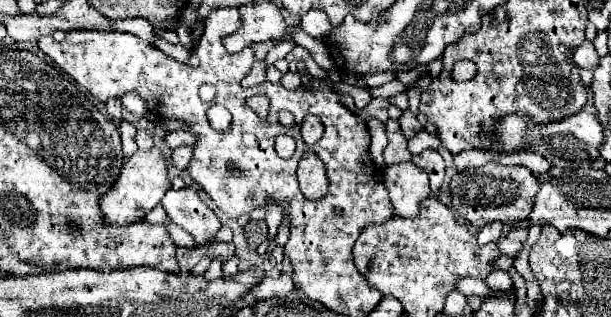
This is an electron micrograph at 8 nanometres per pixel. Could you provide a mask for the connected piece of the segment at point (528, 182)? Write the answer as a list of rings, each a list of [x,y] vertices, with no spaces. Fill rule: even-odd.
[[[486,163],[480,171],[462,171],[456,173],[450,181],[450,209],[474,223],[478,229],[488,225],[490,221],[514,223],[524,221],[532,211],[532,201],[538,191],[536,173],[526,169],[524,165],[500,165]]]

